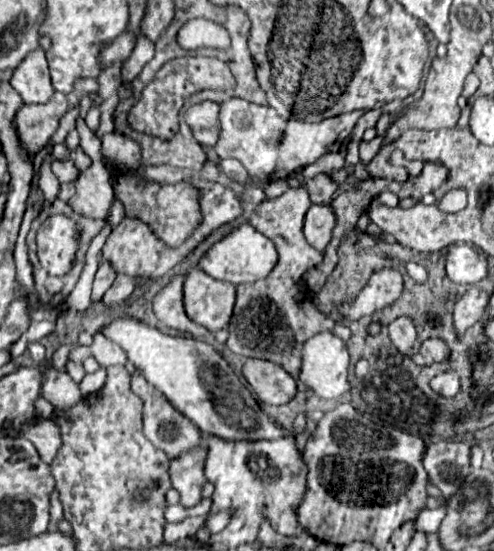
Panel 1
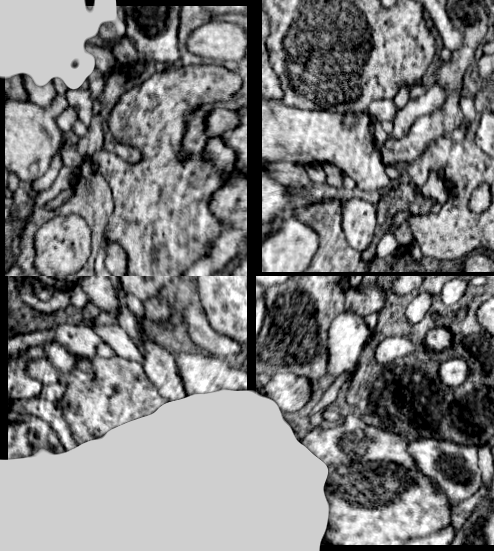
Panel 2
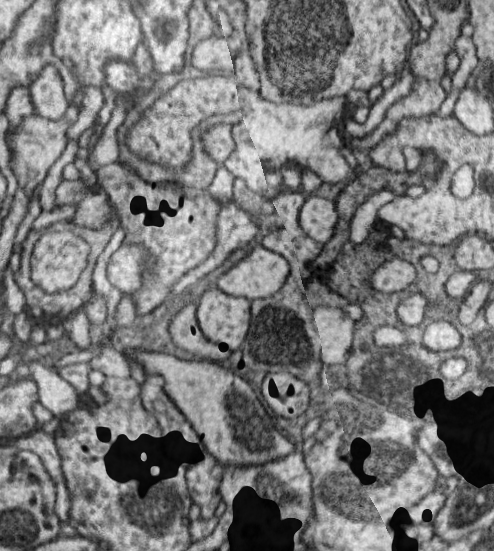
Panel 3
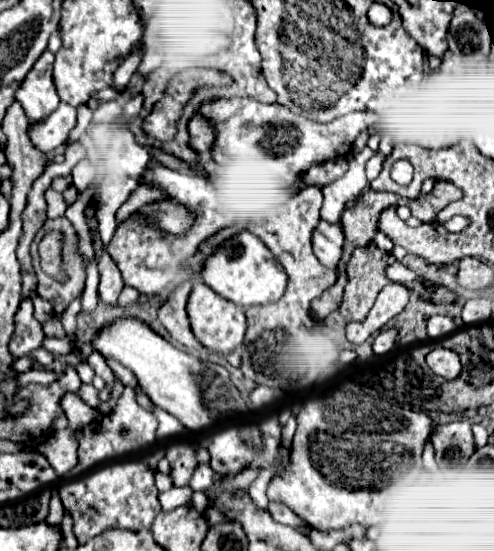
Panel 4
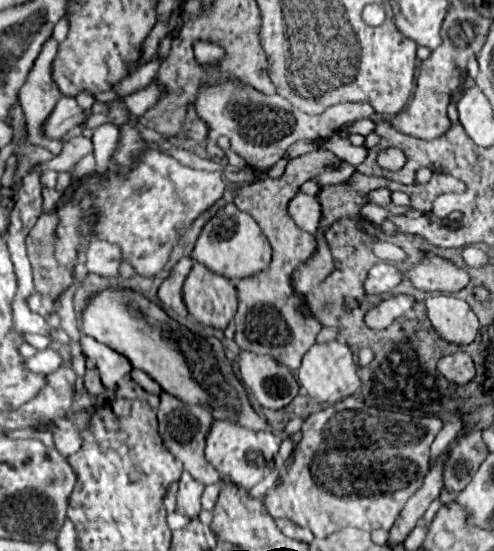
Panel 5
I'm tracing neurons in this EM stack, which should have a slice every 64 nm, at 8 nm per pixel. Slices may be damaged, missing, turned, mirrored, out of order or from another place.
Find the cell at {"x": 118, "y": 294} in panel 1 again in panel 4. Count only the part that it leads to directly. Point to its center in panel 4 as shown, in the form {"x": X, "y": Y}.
{"x": 129, "y": 296}

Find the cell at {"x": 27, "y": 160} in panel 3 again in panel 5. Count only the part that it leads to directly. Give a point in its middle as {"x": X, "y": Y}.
{"x": 65, "y": 116}

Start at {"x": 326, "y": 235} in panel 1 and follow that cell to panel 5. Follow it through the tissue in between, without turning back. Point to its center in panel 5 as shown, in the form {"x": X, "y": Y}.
{"x": 306, "y": 210}

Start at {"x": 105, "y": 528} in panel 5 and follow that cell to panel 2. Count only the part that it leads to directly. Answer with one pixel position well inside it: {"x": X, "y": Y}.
{"x": 116, "y": 411}

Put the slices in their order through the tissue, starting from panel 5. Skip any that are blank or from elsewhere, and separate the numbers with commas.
5, 4, 1, 3, 2

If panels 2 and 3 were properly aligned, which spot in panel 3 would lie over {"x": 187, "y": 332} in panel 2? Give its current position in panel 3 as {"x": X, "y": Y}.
{"x": 179, "y": 342}

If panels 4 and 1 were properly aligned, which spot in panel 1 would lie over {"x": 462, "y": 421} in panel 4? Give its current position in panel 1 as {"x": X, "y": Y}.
{"x": 463, "y": 440}

